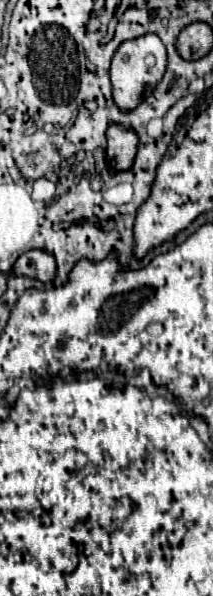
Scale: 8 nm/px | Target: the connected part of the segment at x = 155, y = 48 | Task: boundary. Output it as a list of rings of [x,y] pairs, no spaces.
[[[147,33],[137,39],[123,41],[117,47],[111,61],[111,85],[113,85],[113,99],[117,107],[123,111],[135,109],[137,103],[143,99],[145,91],[155,87],[155,83],[163,79],[165,65],[167,65],[167,51],[163,41],[155,33]]]

